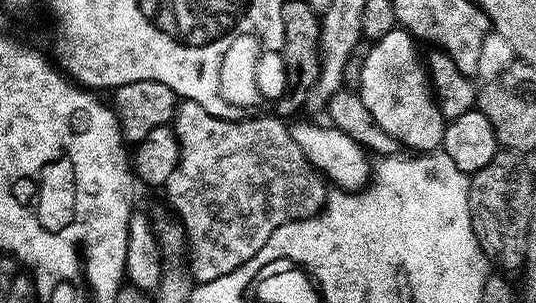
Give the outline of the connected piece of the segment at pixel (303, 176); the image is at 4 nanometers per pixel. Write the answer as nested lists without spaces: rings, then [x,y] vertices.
[[[184,99],[176,106],[174,128],[180,140],[180,159],[174,175],[170,175],[166,186],[169,201],[167,204],[170,206],[171,212],[179,219],[181,225],[184,226],[186,249],[190,254],[190,272],[197,282],[222,279],[222,275],[230,275],[230,271],[234,271],[238,267],[242,267],[242,263],[254,259],[254,255],[258,255],[258,251],[262,251],[262,243],[266,243],[266,239],[270,239],[270,235],[274,235],[274,231],[278,227],[282,227],[287,221],[299,221],[301,217],[315,217],[317,213],[323,210],[325,201],[329,200],[330,197],[329,190],[324,190],[324,185],[326,186],[325,178],[309,163],[306,155],[302,155],[302,147],[298,147],[298,143],[294,143],[294,135],[289,122],[275,115],[269,115],[269,117],[252,116],[256,115],[227,121],[221,117],[215,117],[197,101]]]

